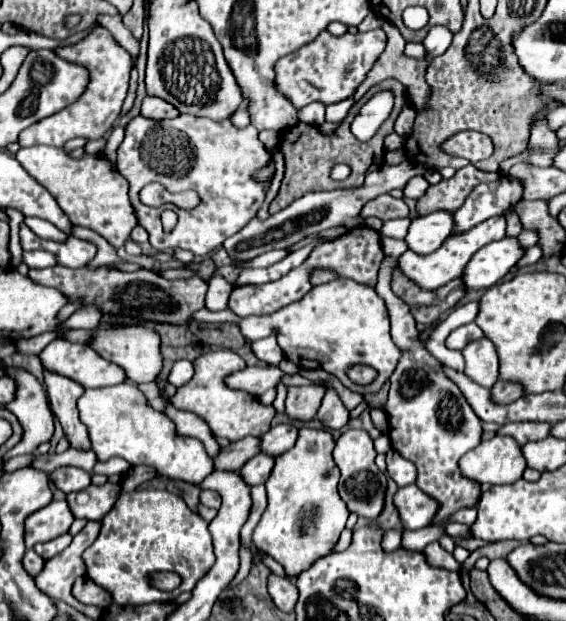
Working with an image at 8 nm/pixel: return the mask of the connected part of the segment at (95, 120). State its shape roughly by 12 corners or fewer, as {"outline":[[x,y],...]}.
{"outline":[[96,28],[56,54],[86,66],[74,104],[22,130],[20,146],[98,140],[128,92],[132,56]]}

